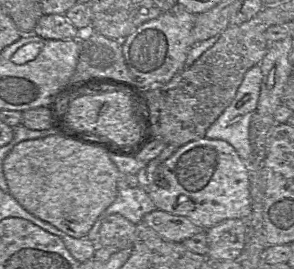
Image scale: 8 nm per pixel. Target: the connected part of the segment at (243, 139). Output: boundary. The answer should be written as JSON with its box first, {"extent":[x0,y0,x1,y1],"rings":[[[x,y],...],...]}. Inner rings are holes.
{"extent":[205,64,262,161],"rings":[[[259,64],[245,73],[233,101],[205,134],[208,139],[227,141],[244,161],[253,154],[250,125],[258,105],[261,84],[262,70]]]}

